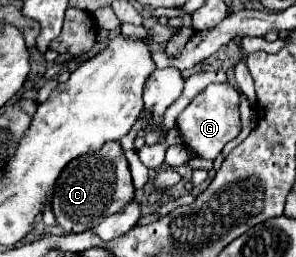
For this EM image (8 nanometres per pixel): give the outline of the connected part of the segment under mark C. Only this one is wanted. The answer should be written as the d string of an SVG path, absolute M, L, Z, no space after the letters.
M109 141L97 153L81 155L81 159L75 159L63 169L53 195L53 213L57 217L57 225L65 233L81 233L97 227L97 223L105 217L121 211L125 203L133 199L133 193L135 189L123 147L119 141Z

